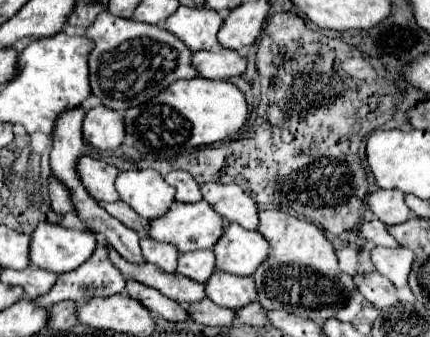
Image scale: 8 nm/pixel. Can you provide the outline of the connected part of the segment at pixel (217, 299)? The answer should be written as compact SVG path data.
M215 271L205 281L205 295L219 307L245 307L257 299L257 289L251 277L229 275L225 271Z

